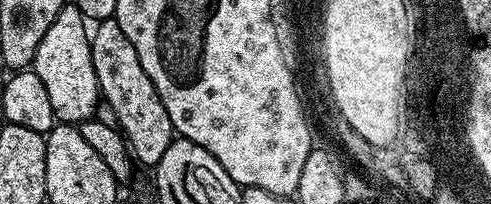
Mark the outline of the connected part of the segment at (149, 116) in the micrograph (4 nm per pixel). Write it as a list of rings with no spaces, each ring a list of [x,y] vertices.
[[[114,18],[101,20],[94,25],[91,37],[91,53],[93,54],[93,70],[97,74],[99,95],[102,103],[111,107],[114,123],[122,133],[131,155],[148,166],[161,162],[161,154],[169,150],[176,130],[171,125],[169,114],[157,94],[157,86],[145,74],[145,66],[141,66],[141,58],[137,58],[137,50],[133,50],[133,42],[125,38],[125,30]]]

